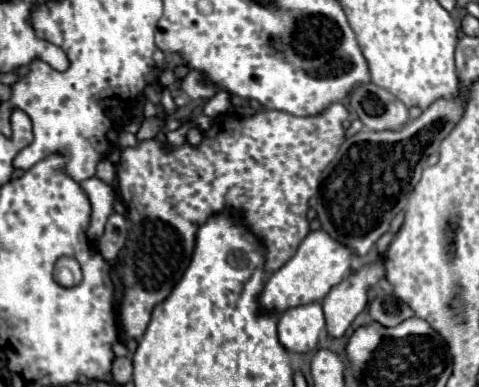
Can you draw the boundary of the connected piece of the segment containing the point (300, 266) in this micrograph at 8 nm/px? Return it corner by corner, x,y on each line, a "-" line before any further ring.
324,230
310,232
298,246
298,252
294,254
294,258
290,258
280,270
276,270
268,276
264,290
258,298
260,306
264,310
284,312
286,308
300,306
306,302
322,302
326,298
326,294
336,284
340,284
344,280
344,276
350,272
352,258
354,258
354,252
348,246
336,242
328,232
324,232

